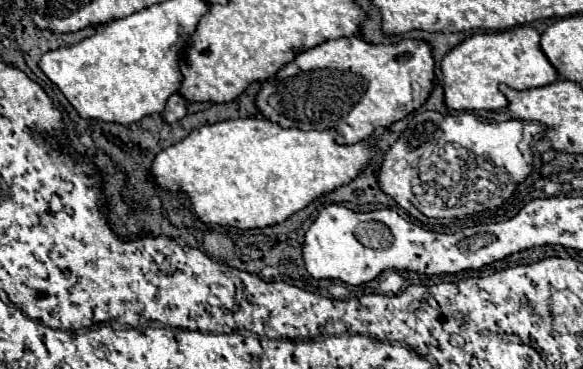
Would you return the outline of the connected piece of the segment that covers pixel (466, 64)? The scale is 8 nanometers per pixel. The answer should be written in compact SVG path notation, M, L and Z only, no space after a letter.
M515 26L505 32L473 34L453 48L441 60L443 72L443 104L449 110L503 110L507 98L499 92L499 84L515 90L529 90L557 80L555 68L539 46L539 32L531 26Z

